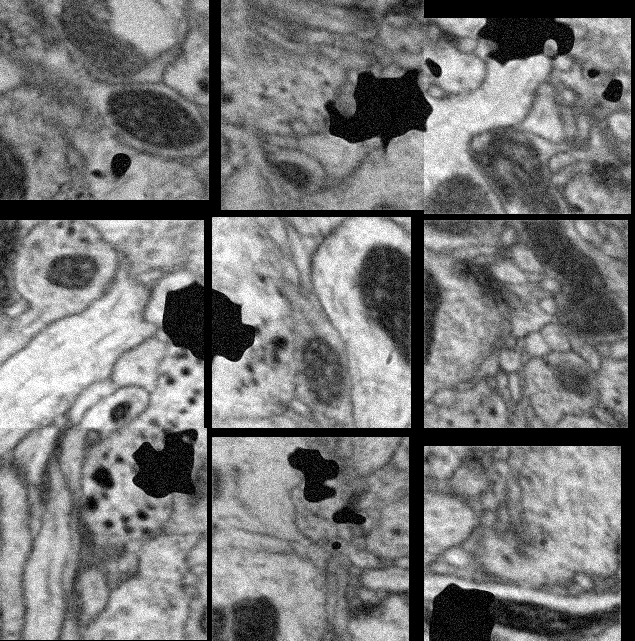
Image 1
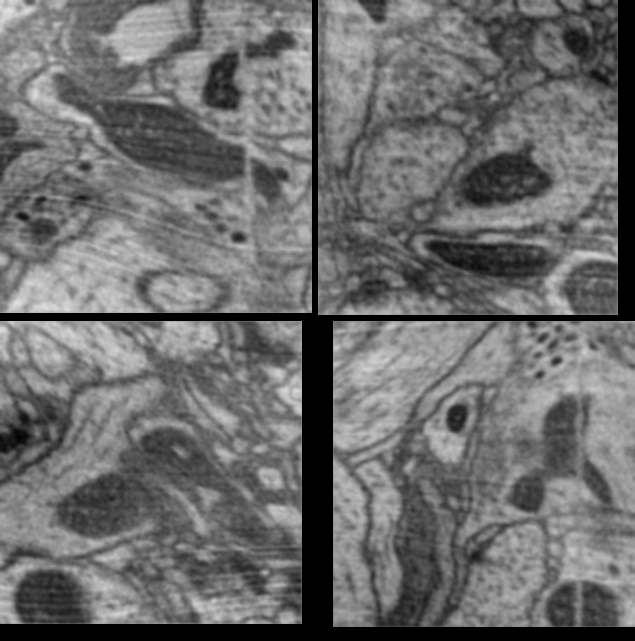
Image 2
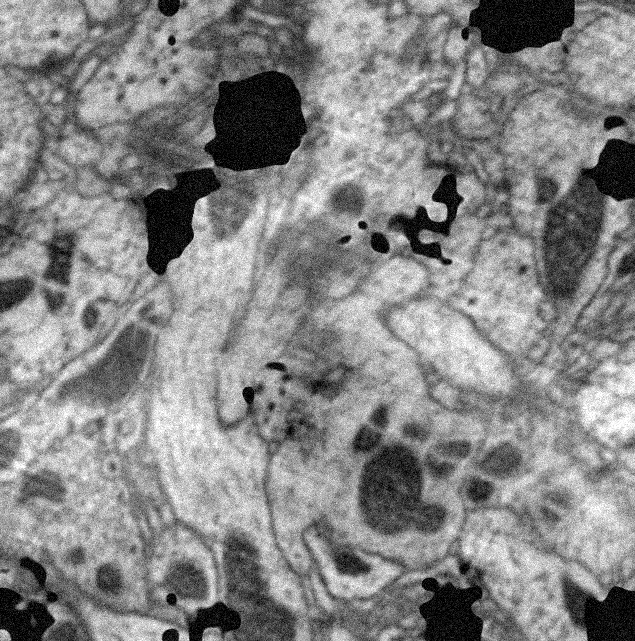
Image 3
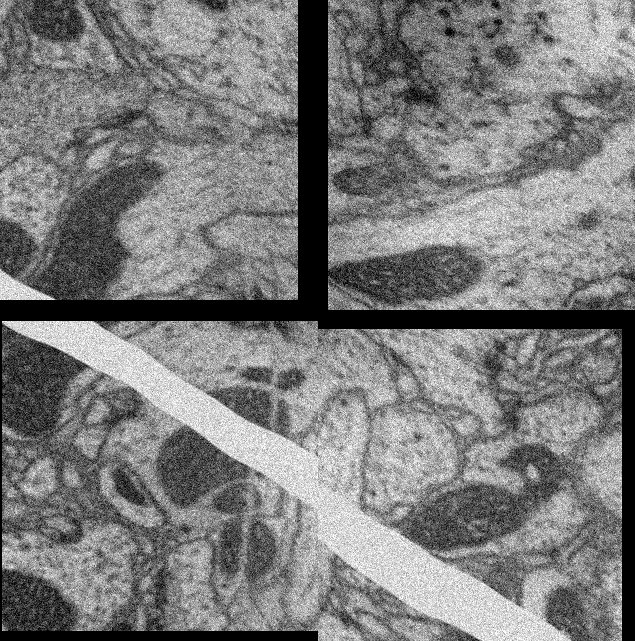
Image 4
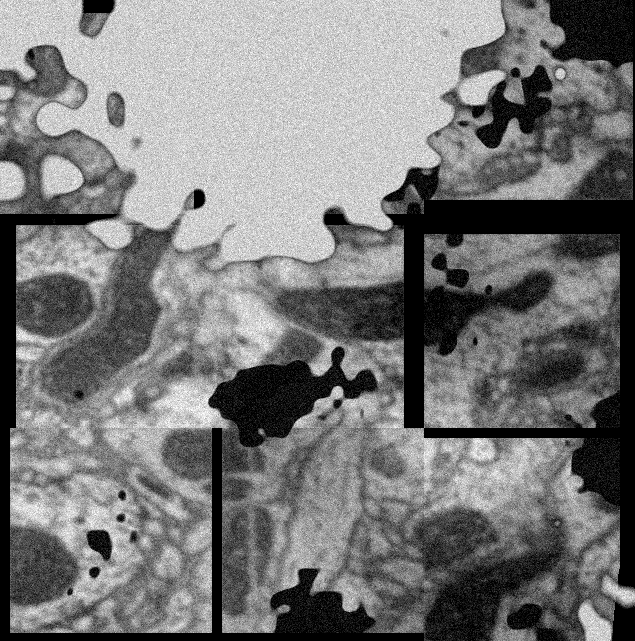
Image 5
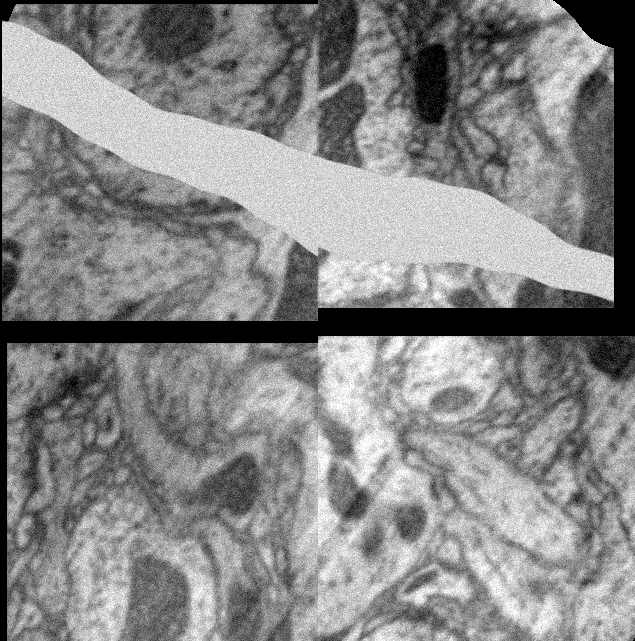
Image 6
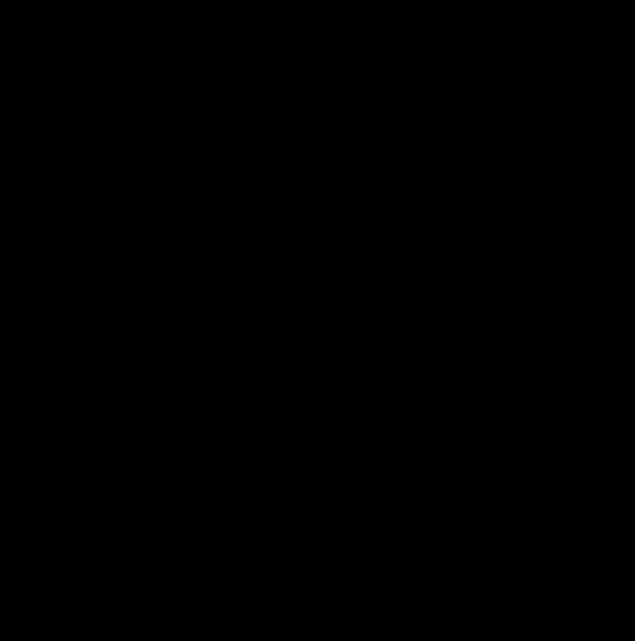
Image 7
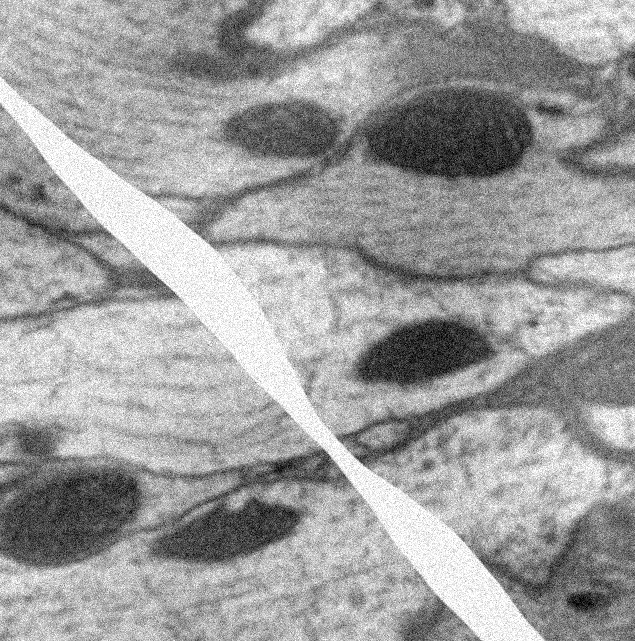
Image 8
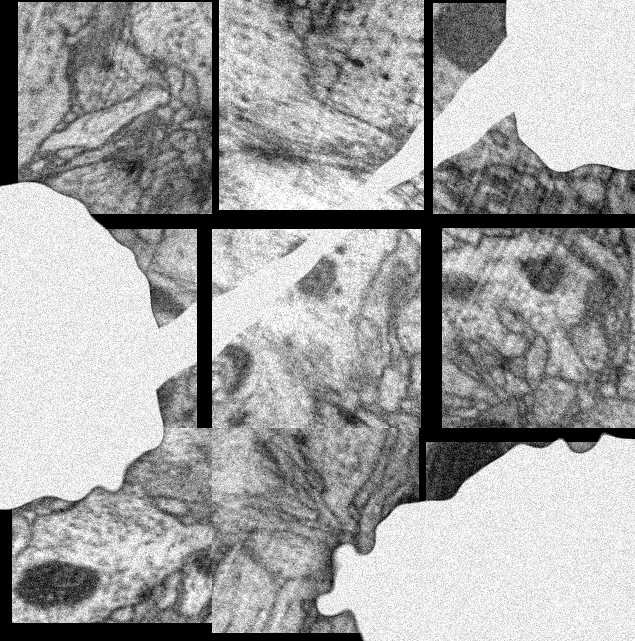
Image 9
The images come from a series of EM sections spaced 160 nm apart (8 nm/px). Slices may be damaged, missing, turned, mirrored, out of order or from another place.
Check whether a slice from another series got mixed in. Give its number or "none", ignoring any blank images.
8

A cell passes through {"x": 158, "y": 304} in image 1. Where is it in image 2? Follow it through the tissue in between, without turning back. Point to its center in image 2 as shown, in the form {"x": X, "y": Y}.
{"x": 184, "y": 293}

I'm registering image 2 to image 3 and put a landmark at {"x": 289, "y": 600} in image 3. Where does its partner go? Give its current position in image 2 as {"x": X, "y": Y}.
{"x": 397, "y": 408}

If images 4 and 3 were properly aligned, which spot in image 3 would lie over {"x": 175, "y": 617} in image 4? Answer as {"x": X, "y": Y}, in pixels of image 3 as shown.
{"x": 522, "y": 574}

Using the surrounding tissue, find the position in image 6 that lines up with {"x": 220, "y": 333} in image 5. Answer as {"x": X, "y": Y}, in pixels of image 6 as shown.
{"x": 279, "y": 420}

